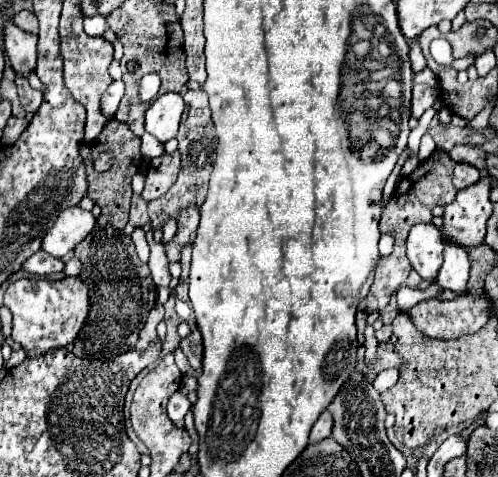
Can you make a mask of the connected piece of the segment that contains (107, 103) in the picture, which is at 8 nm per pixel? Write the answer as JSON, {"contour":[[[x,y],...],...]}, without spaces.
{"contour":[[[115,80],[115,82],[109,84],[109,88],[105,90],[105,94],[103,94],[101,102],[99,102],[101,104],[101,114],[105,118],[111,118],[115,114],[117,106],[119,106],[119,102],[123,98],[123,92],[125,92],[125,84],[121,80]]]}

